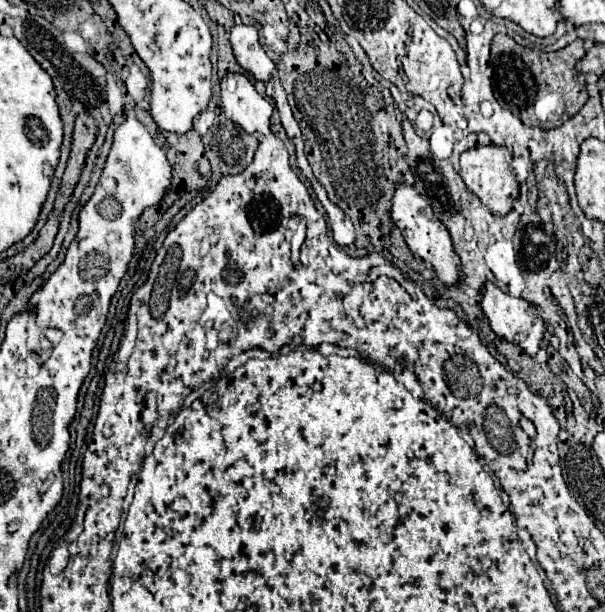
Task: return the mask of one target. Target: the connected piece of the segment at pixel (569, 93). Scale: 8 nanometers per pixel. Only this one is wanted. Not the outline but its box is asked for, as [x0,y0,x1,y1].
[491,34,587,124]

